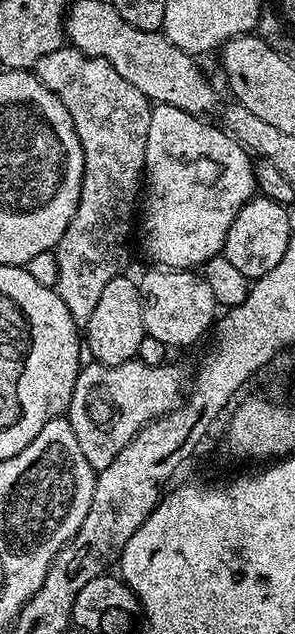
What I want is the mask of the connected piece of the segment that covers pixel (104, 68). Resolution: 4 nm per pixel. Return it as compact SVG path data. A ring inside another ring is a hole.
M71 44L59 46L54 52L46 52L46 56L36 62L34 73L38 80L42 80L42 84L46 84L46 88L50 88L50 92L54 92L54 96L58 96L58 100L62 100L62 104L66 104L66 112L70 112L70 120L74 120L74 132L78 132L78 140L82 144L82 192L78 196L78 208L74 208L74 216L66 232L62 232L62 240L58 240L54 251L54 289L66 304L73 320L77 324L87 324L106 284L121 277L123 270L120 269L128 262L128 241L134 238L134 219L142 194L146 140L153 103L142 92L138 92L130 80L118 76L109 62L86 56Z

